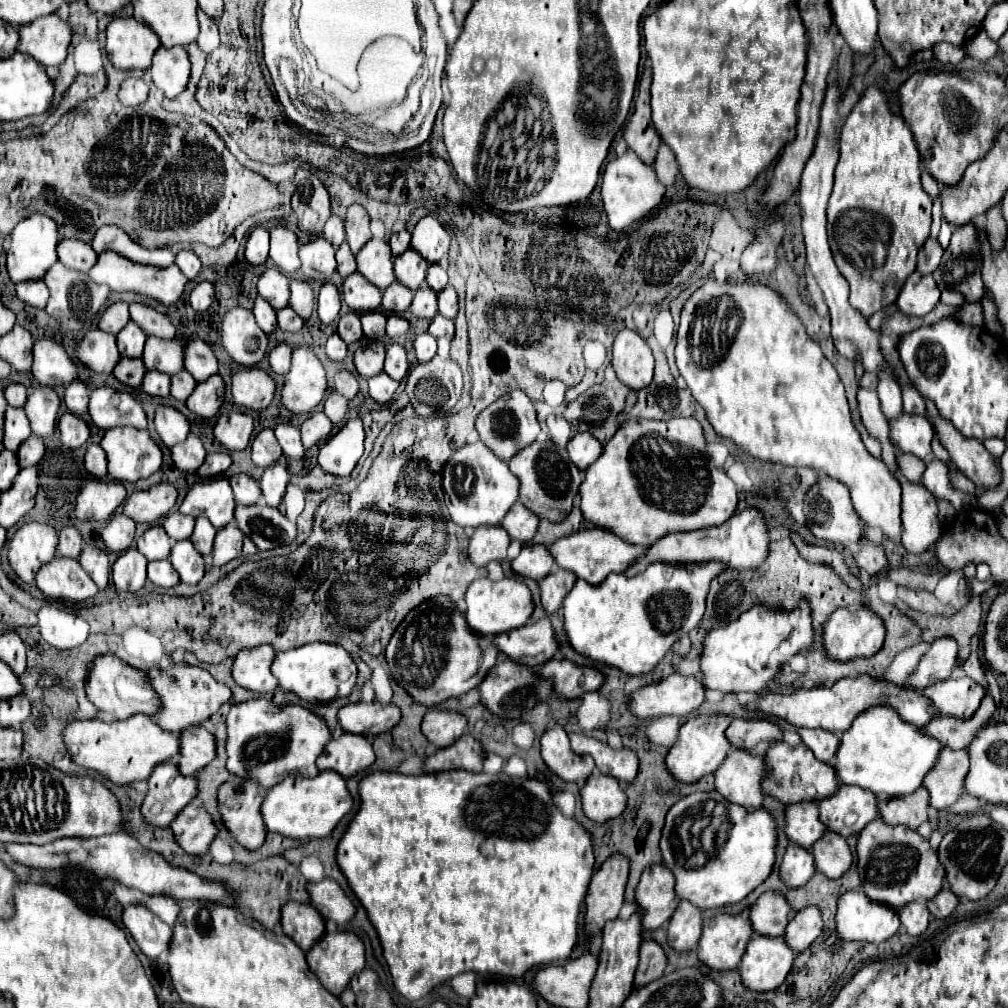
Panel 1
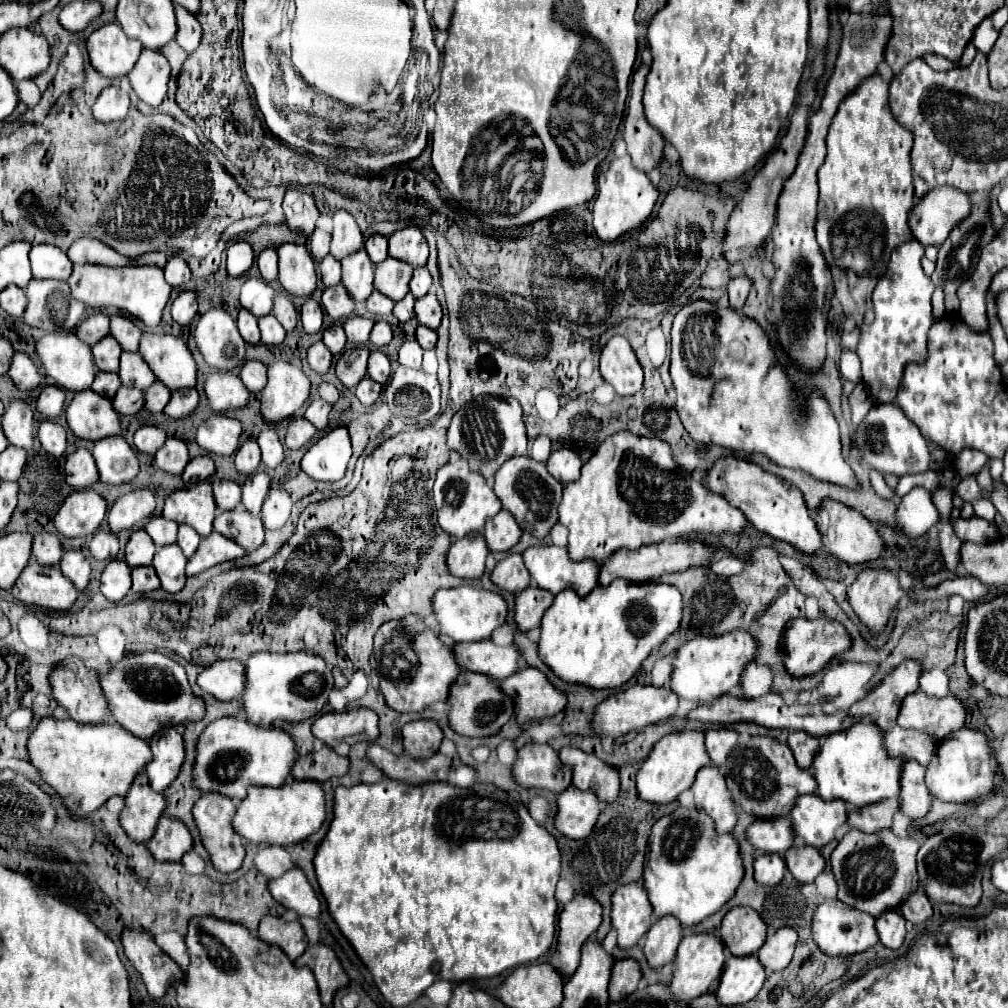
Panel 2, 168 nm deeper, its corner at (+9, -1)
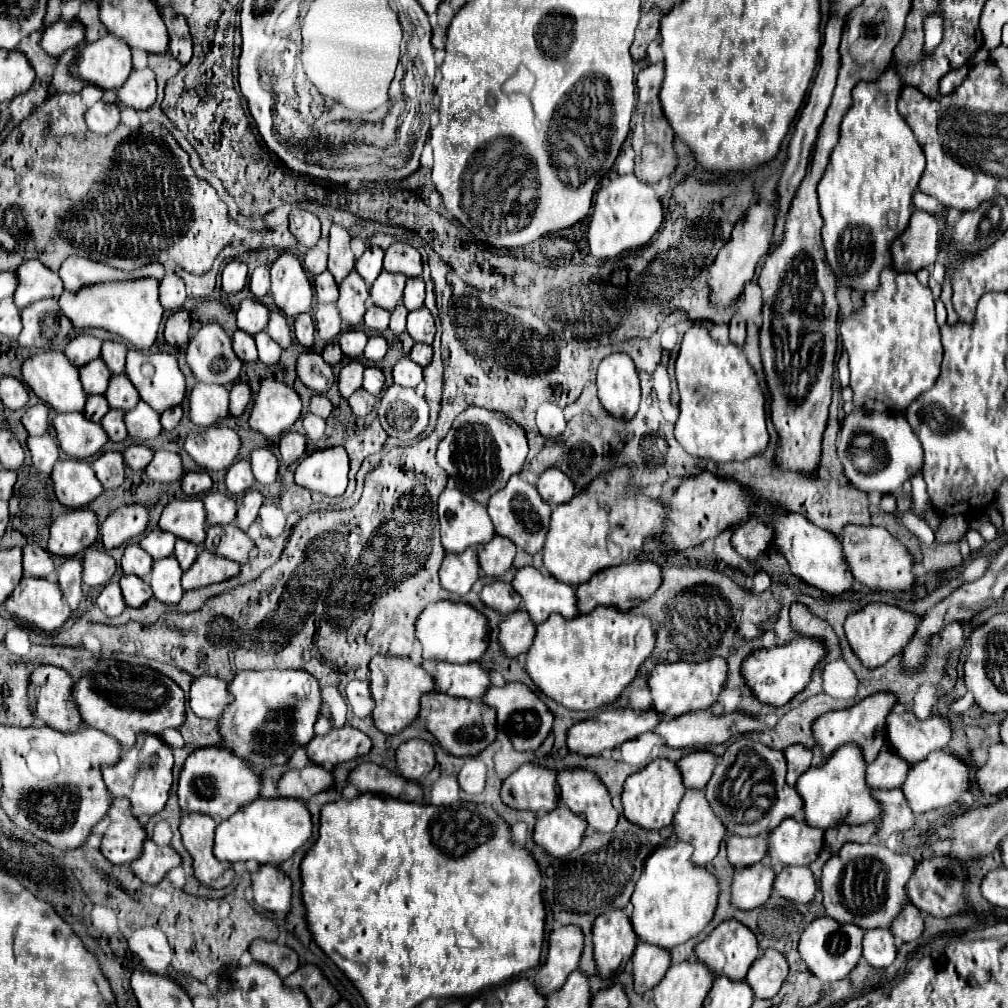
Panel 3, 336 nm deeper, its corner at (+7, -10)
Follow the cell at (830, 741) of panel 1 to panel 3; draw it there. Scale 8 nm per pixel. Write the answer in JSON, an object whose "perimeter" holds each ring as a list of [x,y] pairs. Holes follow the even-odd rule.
{"perimeter":[[[791,745],[783,753],[787,759],[787,779],[785,781],[787,781],[787,785],[793,787],[795,779],[813,765],[813,753],[799,745]]]}

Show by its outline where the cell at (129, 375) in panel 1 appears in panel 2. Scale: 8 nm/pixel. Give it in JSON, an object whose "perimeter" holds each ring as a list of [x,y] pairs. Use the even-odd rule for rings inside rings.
{"perimeter":[[[99,372],[91,388],[97,390],[105,398],[113,398],[117,394],[119,386],[121,386],[121,378],[117,372]]]}

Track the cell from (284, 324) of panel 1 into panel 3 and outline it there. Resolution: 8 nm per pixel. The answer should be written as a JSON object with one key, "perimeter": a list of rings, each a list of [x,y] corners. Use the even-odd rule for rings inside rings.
{"perimeter":[[[265,331],[255,335],[255,343],[257,343],[257,351],[259,351],[259,361],[263,365],[275,365],[279,361],[281,347],[275,347],[275,343],[269,339],[269,335]]]}

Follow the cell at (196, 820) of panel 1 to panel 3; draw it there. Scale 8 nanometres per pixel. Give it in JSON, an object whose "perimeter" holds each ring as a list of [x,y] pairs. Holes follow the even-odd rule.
{"perimeter":[[[151,839],[143,843],[141,857],[131,863],[133,873],[147,885],[157,885],[167,871],[181,865],[181,857],[169,845],[155,845]]]}

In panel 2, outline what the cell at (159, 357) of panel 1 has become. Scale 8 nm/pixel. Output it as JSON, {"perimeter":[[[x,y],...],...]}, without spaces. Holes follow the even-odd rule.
{"perimeter":[[[123,352],[121,354],[121,366],[119,366],[119,376],[125,386],[137,386],[147,390],[157,378],[149,364],[143,360],[139,352]]]}

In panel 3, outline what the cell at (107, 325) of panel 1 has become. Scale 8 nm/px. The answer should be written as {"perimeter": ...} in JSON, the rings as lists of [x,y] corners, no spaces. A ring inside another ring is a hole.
{"perimeter":[[[77,335],[75,339],[69,341],[69,345],[65,347],[63,353],[71,363],[75,363],[75,367],[83,367],[89,361],[99,357],[99,347],[101,347],[99,339],[95,339],[91,335]]]}

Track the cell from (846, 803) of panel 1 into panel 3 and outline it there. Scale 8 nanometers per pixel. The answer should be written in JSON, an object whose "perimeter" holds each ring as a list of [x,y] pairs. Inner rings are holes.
{"perimeter":[[[785,819],[767,839],[767,859],[771,865],[809,865],[823,849],[823,831],[805,827],[803,821]]]}

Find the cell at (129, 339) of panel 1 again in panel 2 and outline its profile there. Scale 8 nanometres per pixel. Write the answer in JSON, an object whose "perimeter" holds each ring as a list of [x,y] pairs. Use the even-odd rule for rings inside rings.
{"perimeter":[[[105,336],[101,342],[93,346],[93,360],[97,362],[99,370],[105,372],[115,372],[119,366],[119,356],[121,356],[121,344],[113,336]]]}

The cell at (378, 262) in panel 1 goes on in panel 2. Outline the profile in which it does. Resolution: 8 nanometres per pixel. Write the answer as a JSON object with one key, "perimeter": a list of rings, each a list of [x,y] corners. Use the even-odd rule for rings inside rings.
{"perimeter":[[[365,248],[359,252],[347,256],[341,260],[343,264],[343,284],[353,294],[355,302],[365,302],[369,294],[375,290],[373,286],[373,276],[375,276],[375,264],[369,260],[369,254]]]}

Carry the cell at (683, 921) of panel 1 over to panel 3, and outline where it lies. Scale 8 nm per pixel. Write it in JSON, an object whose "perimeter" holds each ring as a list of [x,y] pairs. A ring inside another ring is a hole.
{"perimeter":[[[637,941],[631,961],[633,961],[635,991],[643,995],[663,979],[663,975],[669,969],[671,957],[669,957],[669,951],[663,951],[661,947]]]}

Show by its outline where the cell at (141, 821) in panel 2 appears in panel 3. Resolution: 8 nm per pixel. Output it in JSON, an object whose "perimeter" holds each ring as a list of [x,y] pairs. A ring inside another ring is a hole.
{"perimeter":[[[113,799],[107,813],[111,825],[101,841],[101,853],[113,865],[129,865],[141,855],[145,841],[145,829],[131,815],[131,803],[127,799]]]}

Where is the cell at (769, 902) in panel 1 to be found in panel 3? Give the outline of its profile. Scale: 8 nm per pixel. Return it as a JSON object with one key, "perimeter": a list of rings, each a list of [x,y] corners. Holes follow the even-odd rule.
{"perimeter":[[[729,919],[723,921],[719,927],[715,927],[701,943],[695,945],[695,957],[699,963],[707,965],[715,973],[715,977],[727,977],[731,981],[739,981],[745,979],[749,967],[759,957],[759,945],[755,935],[743,923]]]}

